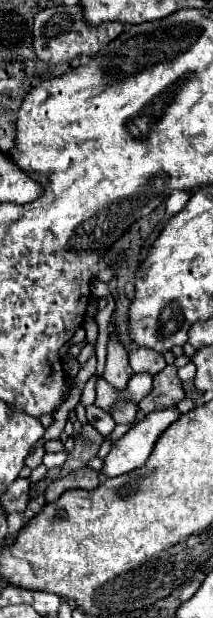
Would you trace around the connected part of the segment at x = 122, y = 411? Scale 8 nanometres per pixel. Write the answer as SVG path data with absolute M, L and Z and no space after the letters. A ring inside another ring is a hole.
M117 403L111 411L111 417L115 423L131 423L137 415L137 405L135 403Z

